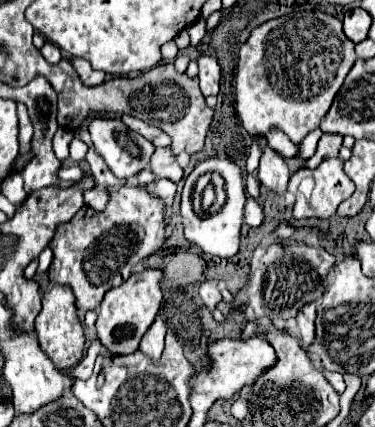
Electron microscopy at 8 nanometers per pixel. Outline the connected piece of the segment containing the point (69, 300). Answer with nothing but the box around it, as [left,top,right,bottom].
[35,286,85,370]

